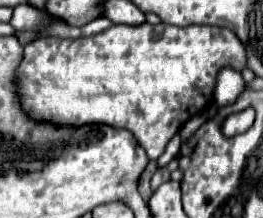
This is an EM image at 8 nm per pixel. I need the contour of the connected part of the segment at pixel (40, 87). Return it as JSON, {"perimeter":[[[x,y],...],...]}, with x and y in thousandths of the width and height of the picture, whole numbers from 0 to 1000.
{"perimeter":[[[430,110],[414,138],[293,183],[148,174],[95,211],[95,266],[65,321],[65,385],[87,495],[133,550],[217,569],[414,569],[483,587],[551,679],[567,725],[605,725],[658,615],[741,523],[810,477],[817,339],[848,303],[932,312],[916,183],[871,128],[817,119],[635,119],[567,110],[468,119]]]}

